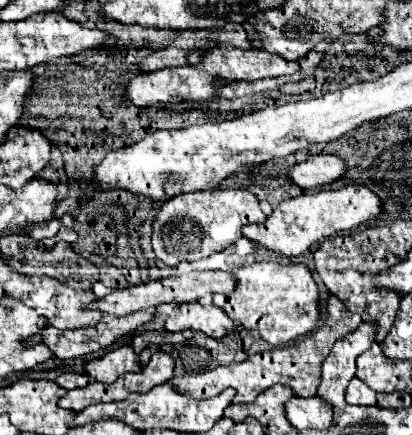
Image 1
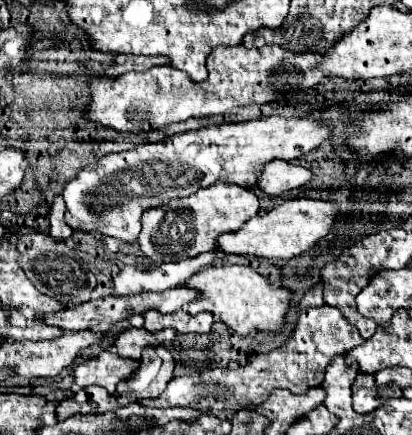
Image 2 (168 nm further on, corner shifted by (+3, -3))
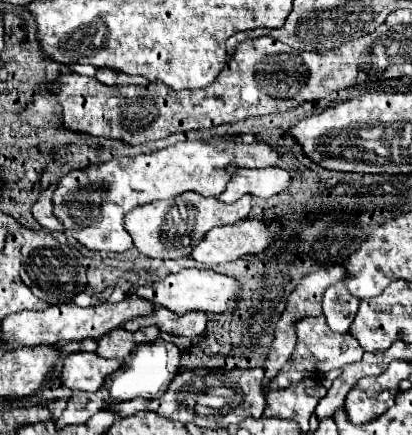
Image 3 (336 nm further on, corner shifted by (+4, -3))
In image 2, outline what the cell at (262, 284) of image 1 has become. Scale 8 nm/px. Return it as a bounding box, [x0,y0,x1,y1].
[182,265,292,335]

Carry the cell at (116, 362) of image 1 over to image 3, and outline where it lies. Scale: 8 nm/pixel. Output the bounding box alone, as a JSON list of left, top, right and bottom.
[63,353,121,391]

